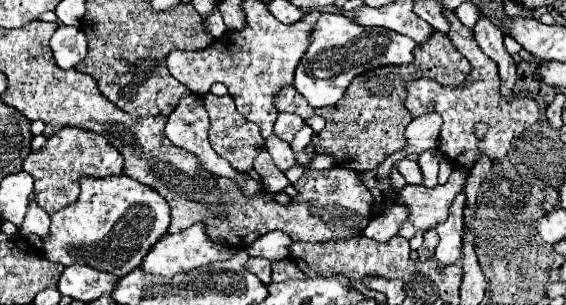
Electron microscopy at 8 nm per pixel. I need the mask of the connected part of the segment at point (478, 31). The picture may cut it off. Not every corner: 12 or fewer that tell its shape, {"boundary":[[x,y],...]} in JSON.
{"boundary":[[481,16],[475,40],[497,62],[503,94],[515,88],[515,64],[503,46],[503,32]]}

